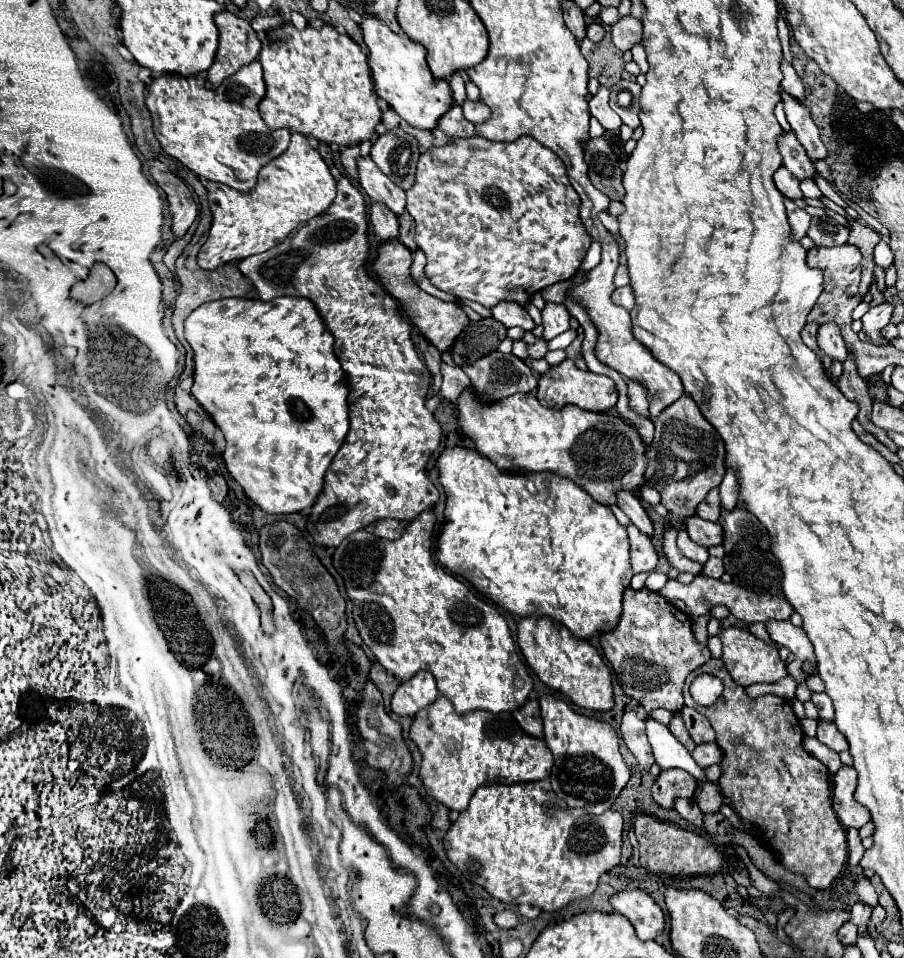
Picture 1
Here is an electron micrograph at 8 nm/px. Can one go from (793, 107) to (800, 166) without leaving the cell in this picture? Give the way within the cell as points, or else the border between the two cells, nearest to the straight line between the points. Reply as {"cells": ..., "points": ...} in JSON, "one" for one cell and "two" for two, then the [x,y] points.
{"cells":"two","points":[[790,129],[793,129],[795,131],[795,134],[797,135],[799,142],[807,151],[808,157],[813,161]]}

